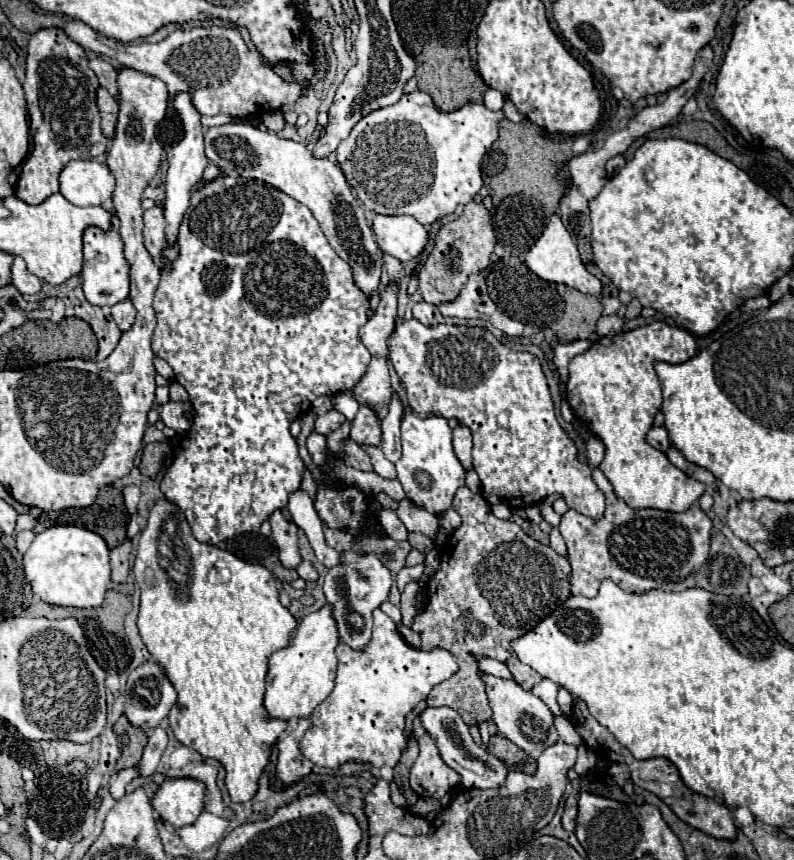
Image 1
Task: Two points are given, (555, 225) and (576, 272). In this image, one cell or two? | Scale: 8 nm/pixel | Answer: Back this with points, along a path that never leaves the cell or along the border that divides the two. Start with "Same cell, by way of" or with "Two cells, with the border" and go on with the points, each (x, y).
Same cell, by way of (559, 253)

